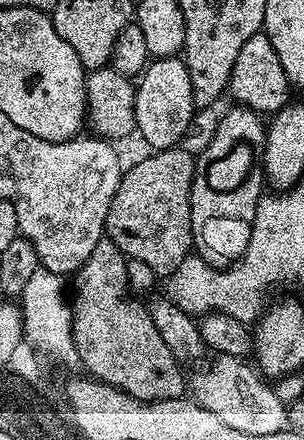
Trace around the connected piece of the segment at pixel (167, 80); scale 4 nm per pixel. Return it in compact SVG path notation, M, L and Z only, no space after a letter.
M179 56L149 60L148 68L140 74L135 87L136 131L142 133L154 151L177 148L192 125L192 113L197 112L190 87L190 71L186 71L183 60Z

